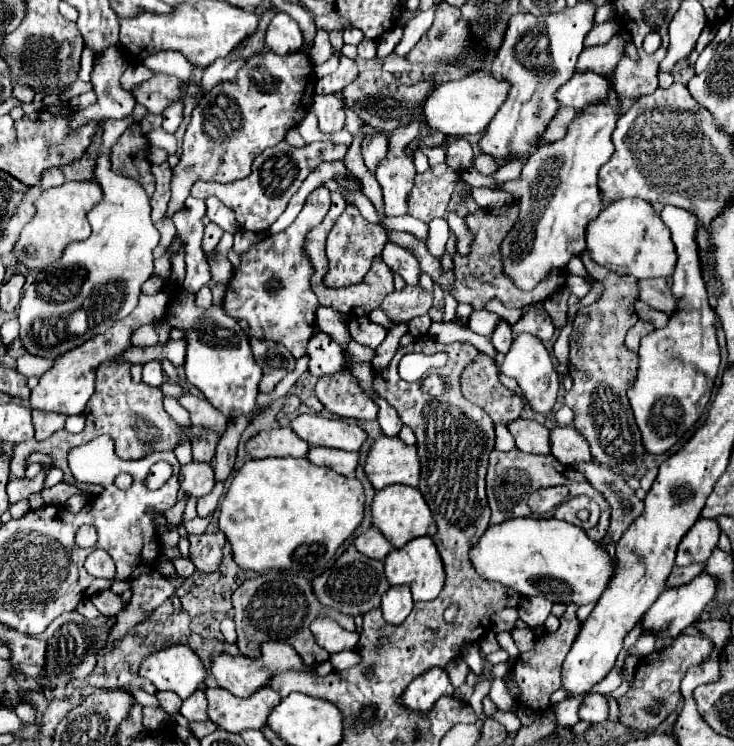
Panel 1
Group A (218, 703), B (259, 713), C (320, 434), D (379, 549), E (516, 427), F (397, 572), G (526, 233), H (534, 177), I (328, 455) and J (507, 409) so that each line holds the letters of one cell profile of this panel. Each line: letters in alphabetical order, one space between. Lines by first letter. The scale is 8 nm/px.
A B
C
D
E
F
G H
I
J

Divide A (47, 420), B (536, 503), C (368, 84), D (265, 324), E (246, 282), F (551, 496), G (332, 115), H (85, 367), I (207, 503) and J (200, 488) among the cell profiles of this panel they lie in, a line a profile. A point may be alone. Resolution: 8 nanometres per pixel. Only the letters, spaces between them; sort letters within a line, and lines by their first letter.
A
B F
C
D E
G
H
I
J

